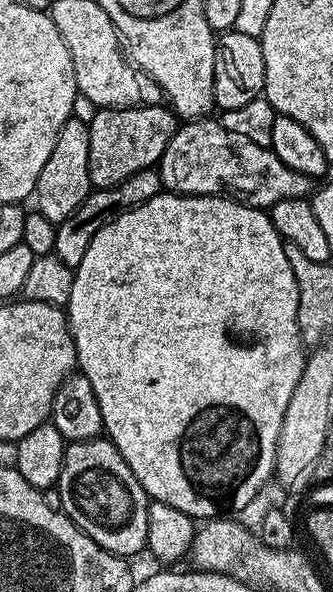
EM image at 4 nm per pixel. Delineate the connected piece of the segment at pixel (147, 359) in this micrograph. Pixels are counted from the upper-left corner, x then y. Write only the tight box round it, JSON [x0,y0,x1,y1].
[66,190,306,522]

